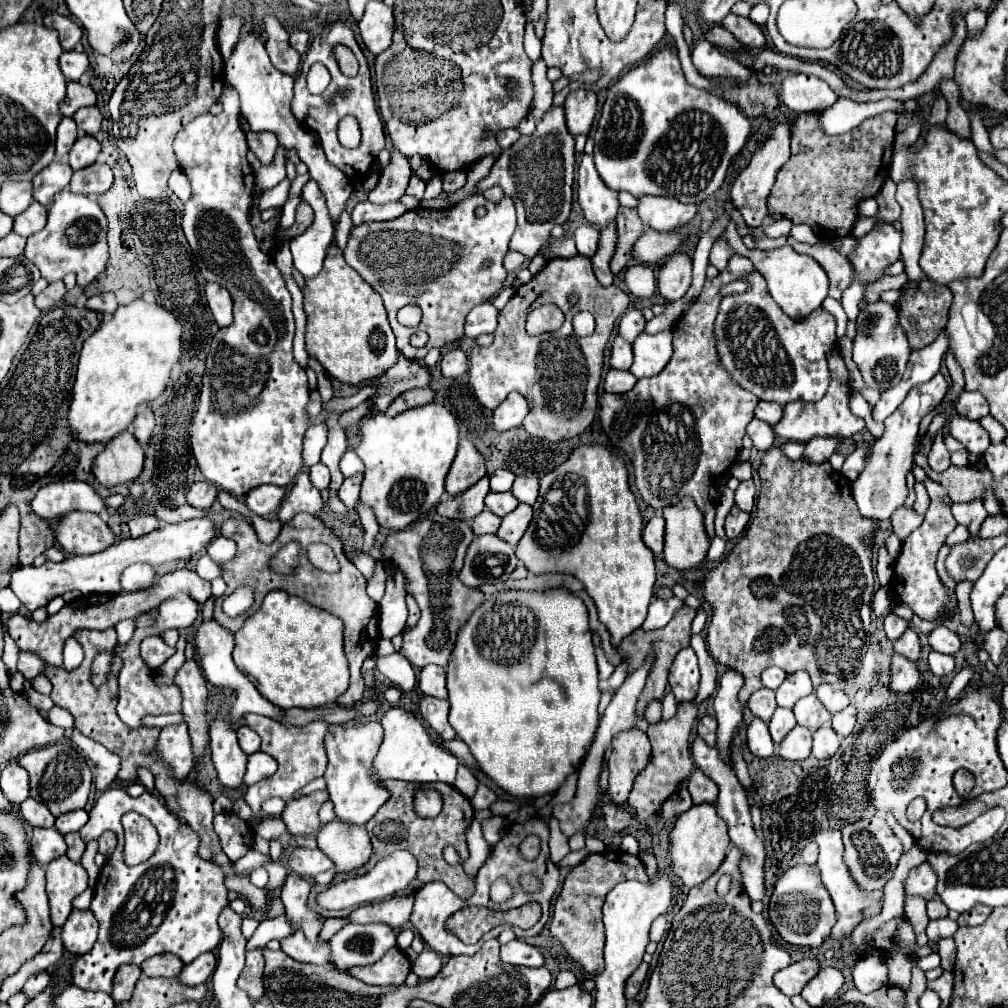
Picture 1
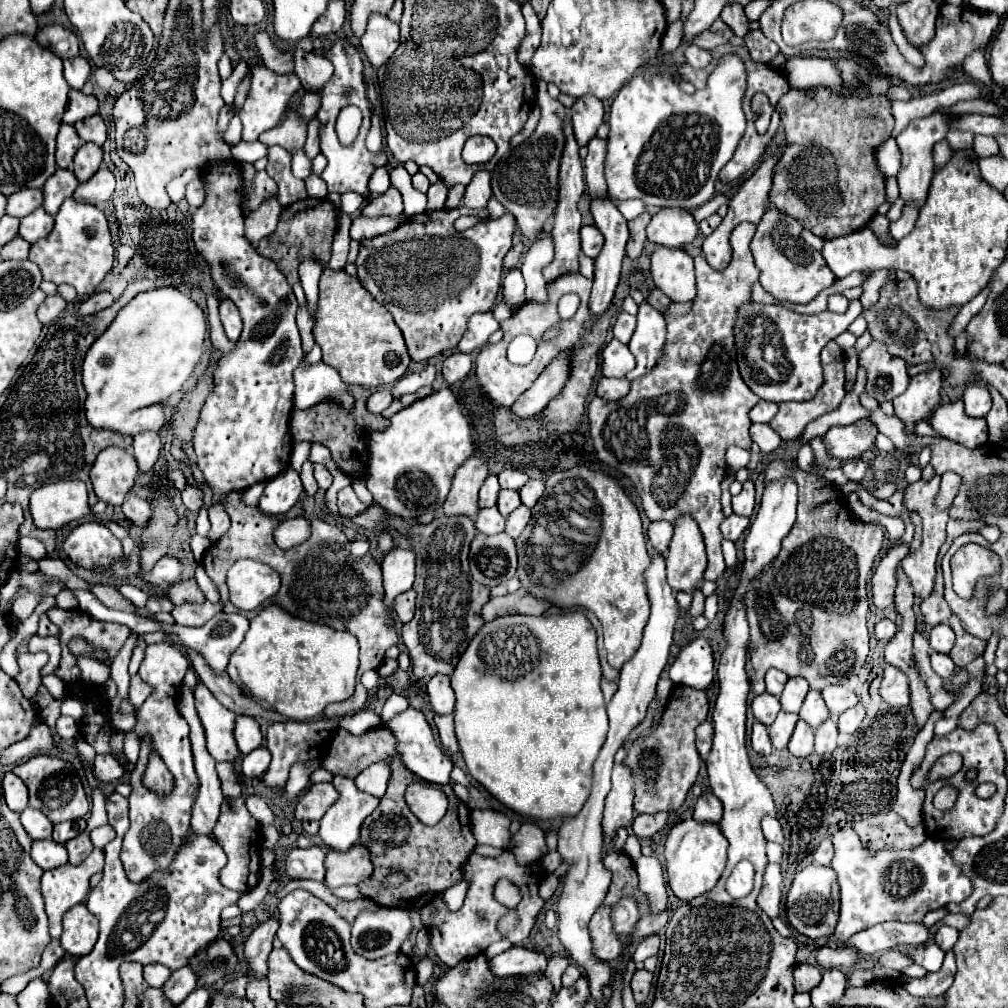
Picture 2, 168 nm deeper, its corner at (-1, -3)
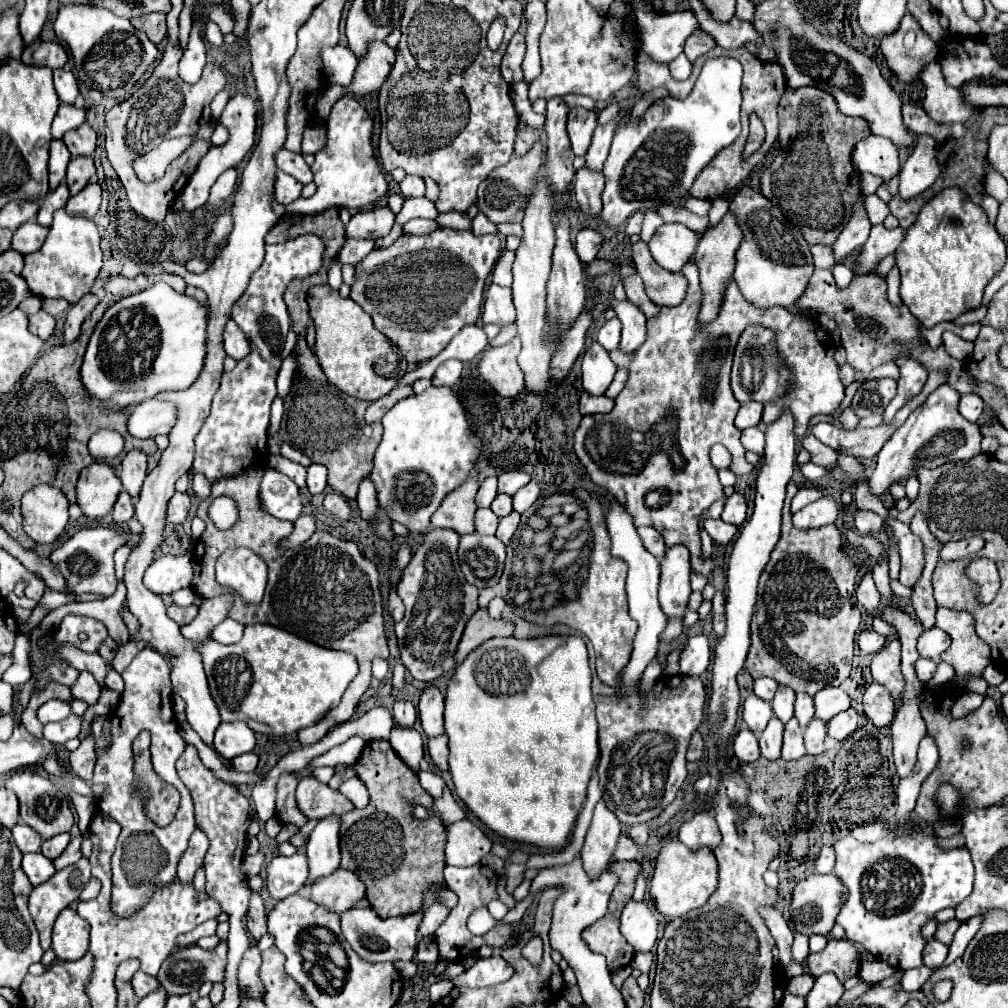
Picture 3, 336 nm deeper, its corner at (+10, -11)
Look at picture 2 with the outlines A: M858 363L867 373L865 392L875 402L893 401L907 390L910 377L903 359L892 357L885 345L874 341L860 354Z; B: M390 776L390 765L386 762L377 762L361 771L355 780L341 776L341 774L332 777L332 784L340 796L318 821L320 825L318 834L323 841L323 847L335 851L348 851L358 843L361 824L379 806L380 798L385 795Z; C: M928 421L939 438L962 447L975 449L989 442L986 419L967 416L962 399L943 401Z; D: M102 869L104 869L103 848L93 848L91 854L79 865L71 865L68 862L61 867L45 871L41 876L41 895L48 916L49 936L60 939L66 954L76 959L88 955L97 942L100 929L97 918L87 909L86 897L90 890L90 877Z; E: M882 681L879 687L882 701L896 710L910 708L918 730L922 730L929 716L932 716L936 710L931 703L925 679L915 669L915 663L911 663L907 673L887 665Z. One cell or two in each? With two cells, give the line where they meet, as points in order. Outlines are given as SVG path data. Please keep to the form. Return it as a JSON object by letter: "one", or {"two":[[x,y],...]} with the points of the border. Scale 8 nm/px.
{"A":"one","B":{"two":[[354,780],[354,784],[359,789],[379,798]]},"C":"one","D":{"two":[[85,902],[78,902],[62,917],[60,938]]},"E":{"two":[[906,673],[909,689],[908,707]]}}

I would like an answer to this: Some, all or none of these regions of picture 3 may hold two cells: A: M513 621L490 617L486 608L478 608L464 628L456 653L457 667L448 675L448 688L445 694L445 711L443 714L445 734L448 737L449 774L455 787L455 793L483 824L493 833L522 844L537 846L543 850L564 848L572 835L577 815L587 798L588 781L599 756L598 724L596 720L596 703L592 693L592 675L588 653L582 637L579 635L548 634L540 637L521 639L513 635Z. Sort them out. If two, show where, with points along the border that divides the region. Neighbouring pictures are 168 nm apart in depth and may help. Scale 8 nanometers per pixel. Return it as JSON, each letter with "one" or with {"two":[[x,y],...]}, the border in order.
{"A":{"two":[[512,634],[487,638],[457,664]]}}

